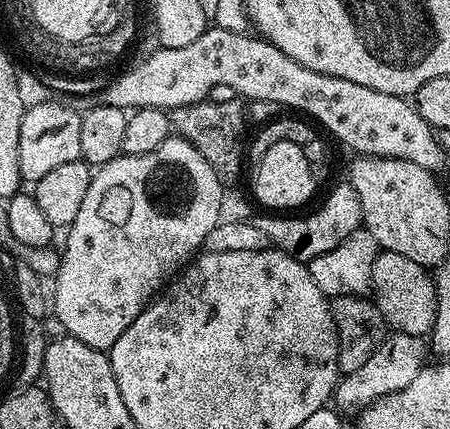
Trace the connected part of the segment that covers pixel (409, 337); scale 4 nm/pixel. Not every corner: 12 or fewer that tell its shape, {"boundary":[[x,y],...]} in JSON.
{"boundary":[[393,330],[335,384],[342,413],[403,390],[423,367],[412,332]]}

